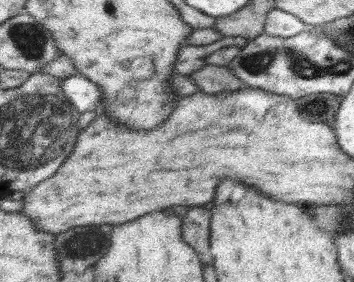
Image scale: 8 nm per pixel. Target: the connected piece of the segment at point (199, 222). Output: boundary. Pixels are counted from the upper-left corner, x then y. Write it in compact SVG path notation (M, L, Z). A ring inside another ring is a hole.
M203 206L190 207L186 214L181 216L183 241L195 249L201 262L205 264L213 264L210 251L210 218L211 211Z

